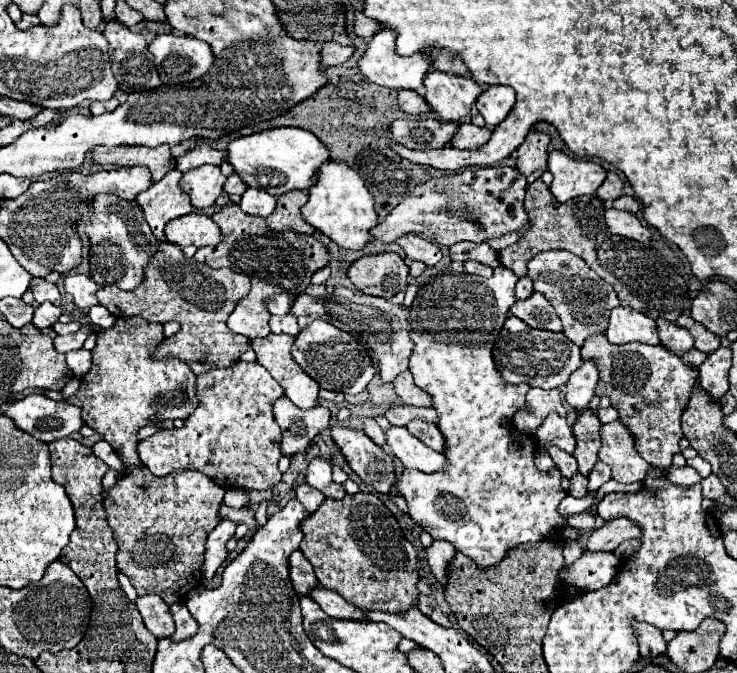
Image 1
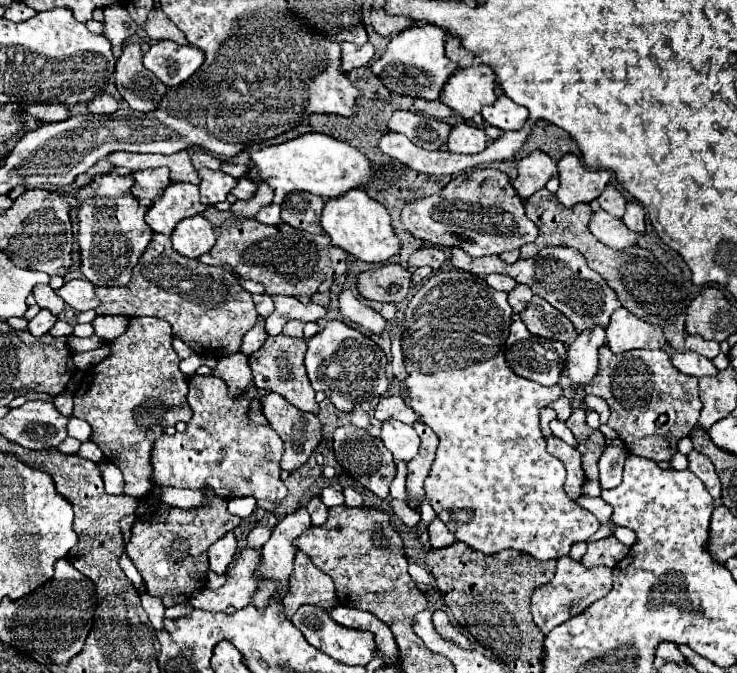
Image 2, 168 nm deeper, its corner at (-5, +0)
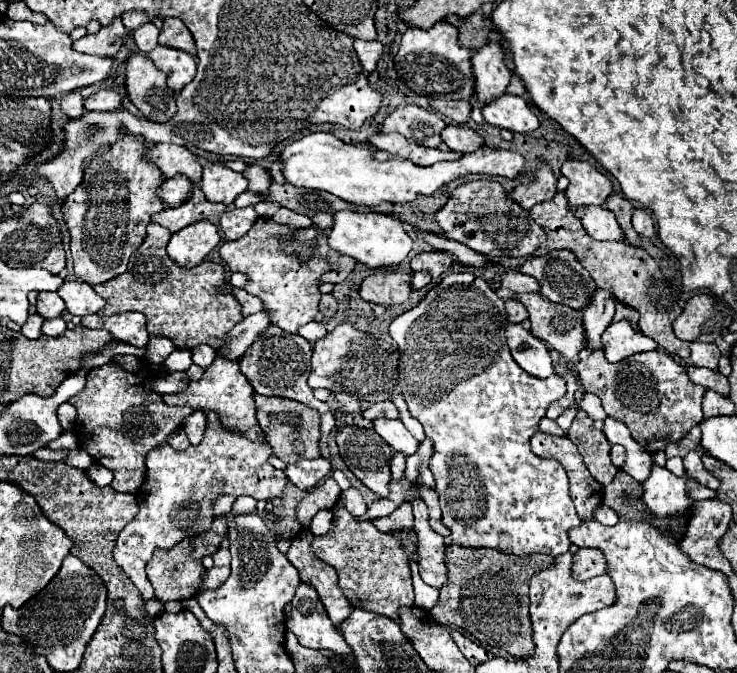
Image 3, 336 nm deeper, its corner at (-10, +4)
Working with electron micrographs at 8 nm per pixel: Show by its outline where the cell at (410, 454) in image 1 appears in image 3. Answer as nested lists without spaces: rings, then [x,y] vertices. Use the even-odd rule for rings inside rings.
[[[375,419],[373,429],[395,449],[403,455],[413,455],[419,447],[419,441],[409,433],[409,429],[403,425],[401,419]]]

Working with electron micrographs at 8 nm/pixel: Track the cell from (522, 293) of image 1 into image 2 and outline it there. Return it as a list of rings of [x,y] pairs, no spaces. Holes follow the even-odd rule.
[[[518,285],[514,291],[510,291],[508,293],[508,303],[510,303],[510,307],[512,307],[512,313],[514,315],[518,315],[524,307],[526,307],[526,303],[532,299],[532,291],[526,287],[526,285]]]

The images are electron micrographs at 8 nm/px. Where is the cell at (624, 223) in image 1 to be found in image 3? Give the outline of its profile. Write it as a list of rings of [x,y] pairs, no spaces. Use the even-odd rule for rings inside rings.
[[[597,205],[597,207],[587,207],[585,215],[583,215],[583,227],[585,231],[593,237],[593,239],[599,239],[599,241],[619,241],[625,237],[623,229],[619,227],[617,223],[617,217],[613,211],[609,211],[607,207],[603,205]]]

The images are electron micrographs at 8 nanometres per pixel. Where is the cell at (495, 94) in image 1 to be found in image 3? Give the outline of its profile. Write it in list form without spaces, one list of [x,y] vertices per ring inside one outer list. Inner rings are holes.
[[[509,93],[487,103],[483,107],[483,117],[487,123],[495,127],[509,129],[515,133],[531,133],[539,127],[539,119],[529,109],[527,101],[523,97],[515,97]]]

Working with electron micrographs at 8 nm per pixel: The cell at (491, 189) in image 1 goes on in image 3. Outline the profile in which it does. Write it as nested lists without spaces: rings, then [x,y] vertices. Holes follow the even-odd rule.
[[[491,177],[459,185],[433,219],[443,229],[447,239],[459,241],[479,253],[491,255],[493,259],[503,255],[529,257],[545,241],[543,227],[539,227],[539,223],[535,223],[531,215],[511,199],[505,187]]]

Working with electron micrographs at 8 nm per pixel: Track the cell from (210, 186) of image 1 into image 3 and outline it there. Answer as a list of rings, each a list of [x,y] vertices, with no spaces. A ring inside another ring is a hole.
[[[205,163],[201,189],[209,201],[229,205],[239,193],[247,191],[247,179],[241,173],[235,173],[217,163]]]

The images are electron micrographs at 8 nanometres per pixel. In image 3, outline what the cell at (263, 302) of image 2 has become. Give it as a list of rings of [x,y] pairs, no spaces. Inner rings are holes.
[[[233,289],[237,301],[243,305],[243,315],[251,315],[251,313],[259,313],[263,311],[263,301],[255,295],[249,295],[245,289]]]

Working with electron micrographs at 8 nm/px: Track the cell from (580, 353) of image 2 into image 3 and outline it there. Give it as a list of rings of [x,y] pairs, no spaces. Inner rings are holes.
[[[599,289],[593,295],[591,303],[583,309],[585,351],[591,353],[603,347],[601,335],[613,323],[613,315],[615,315],[615,297],[609,291]]]

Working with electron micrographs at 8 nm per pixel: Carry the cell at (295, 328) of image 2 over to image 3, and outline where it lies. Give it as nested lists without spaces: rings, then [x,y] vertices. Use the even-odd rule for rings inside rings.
[[[257,219],[255,225],[241,239],[227,241],[221,245],[219,253],[229,271],[241,271],[249,275],[247,291],[257,295],[265,309],[271,311],[271,323],[281,327],[287,333],[297,333],[297,329],[315,319],[319,305],[319,287],[317,279],[329,269],[323,259],[311,259],[309,263],[299,263],[297,257],[283,251],[283,237],[287,237],[291,227],[279,225],[271,219]]]

